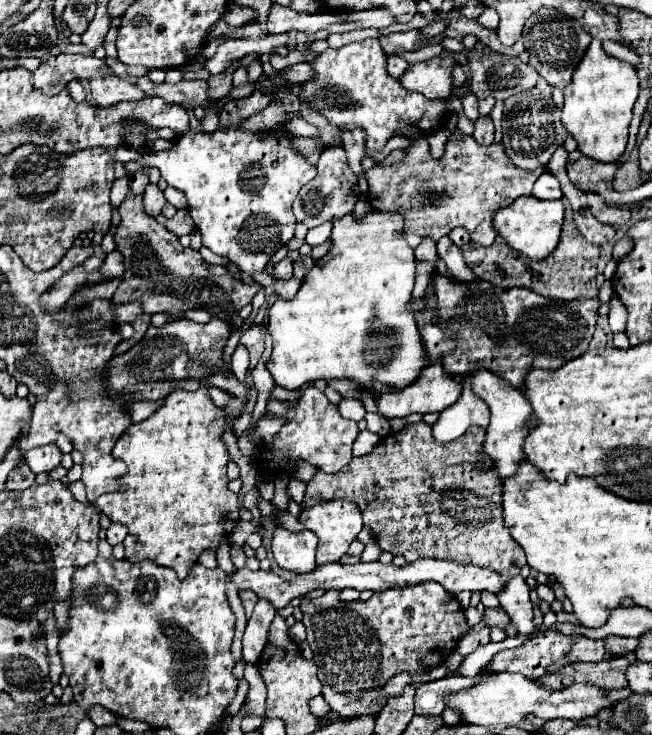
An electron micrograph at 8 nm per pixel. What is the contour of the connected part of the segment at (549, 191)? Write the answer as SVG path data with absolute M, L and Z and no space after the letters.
M544 171L544 173L536 179L532 195L538 197L538 199L560 199L560 197L562 197L560 181L558 181L550 171Z

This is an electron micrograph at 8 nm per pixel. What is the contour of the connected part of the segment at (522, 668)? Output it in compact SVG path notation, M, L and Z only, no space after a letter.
M544 629L544 631L536 631L534 637L528 637L528 641L524 645L520 645L518 649L498 653L498 657L494 657L494 661L490 663L488 671L510 671L510 673L522 673L524 677L530 677L530 679L538 679L544 673L548 673L548 671L540 671L546 667L566 665L566 663L574 663L574 661L606 661L612 657L616 657L616 655L604 651L602 639L594 641L594 639L586 639L582 635L562 635L558 631Z

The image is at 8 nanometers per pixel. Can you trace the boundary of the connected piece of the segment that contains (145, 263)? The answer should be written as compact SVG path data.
M128 193L120 205L120 225L116 227L116 251L124 257L124 277L112 297L116 305L140 303L142 311L152 313L182 313L186 309L212 309L210 315L230 321L240 309L252 303L258 287L236 281L220 265L210 265L202 255L190 247L182 247L178 237L170 233L156 219L148 217L142 207L142 195Z

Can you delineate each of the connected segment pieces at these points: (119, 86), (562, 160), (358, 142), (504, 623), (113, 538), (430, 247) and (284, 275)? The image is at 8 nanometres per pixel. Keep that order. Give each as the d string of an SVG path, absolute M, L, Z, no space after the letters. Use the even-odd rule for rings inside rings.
M112 73L110 77L94 77L90 89L98 107L116 107L122 101L138 103L144 99L144 93L132 81L122 81Z
M558 147L556 149L556 153L552 155L552 159L550 159L550 163L548 163L548 169L556 175L556 173L560 173L560 171L564 171L564 165L566 165L566 151L562 149L562 147Z
M340 129L342 131L342 141L344 141L344 151L348 155L348 165L350 169L360 177L364 171L360 167L360 159L364 157L364 131L362 129Z
M504 607L484 609L484 613L482 613L482 621L486 623L488 629L494 629L494 627L506 629L506 627L510 625L510 617L508 617L508 613L504 611Z
M112 523L112 525L108 527L108 531L106 531L106 539L110 541L110 545L116 545L116 543L122 543L122 541L124 541L126 533L128 533L126 525L122 525L122 523Z
M428 237L422 239L422 243L414 249L416 253L416 261L438 261L438 255L436 255L436 243Z
M290 257L282 259L280 263L274 265L272 271L274 271L272 275L274 275L276 279L292 279L292 259L290 259Z

